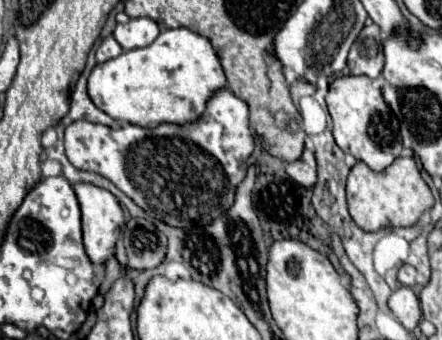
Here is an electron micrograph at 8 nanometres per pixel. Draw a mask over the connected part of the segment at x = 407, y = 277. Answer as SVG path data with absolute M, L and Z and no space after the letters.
M402 266L400 272L398 272L398 280L404 284L404 286L416 286L416 268L414 266Z

